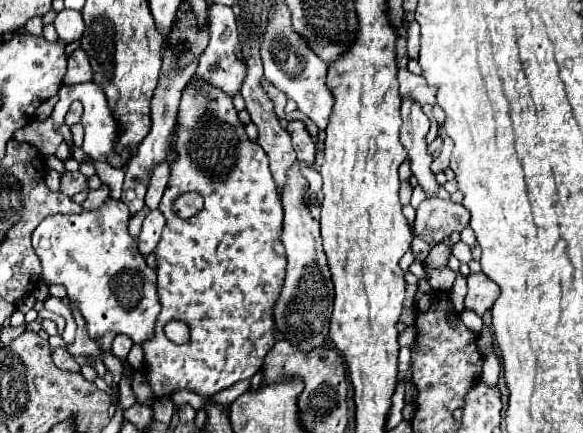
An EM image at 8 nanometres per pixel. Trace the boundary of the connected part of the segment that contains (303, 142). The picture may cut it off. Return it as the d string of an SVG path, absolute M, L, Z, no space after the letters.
M292 121L292 123L288 123L288 131L292 135L292 143L294 143L294 151L296 151L298 161L304 161L308 167L314 167L314 163L316 163L316 145L314 145L310 133L306 131L304 123Z

